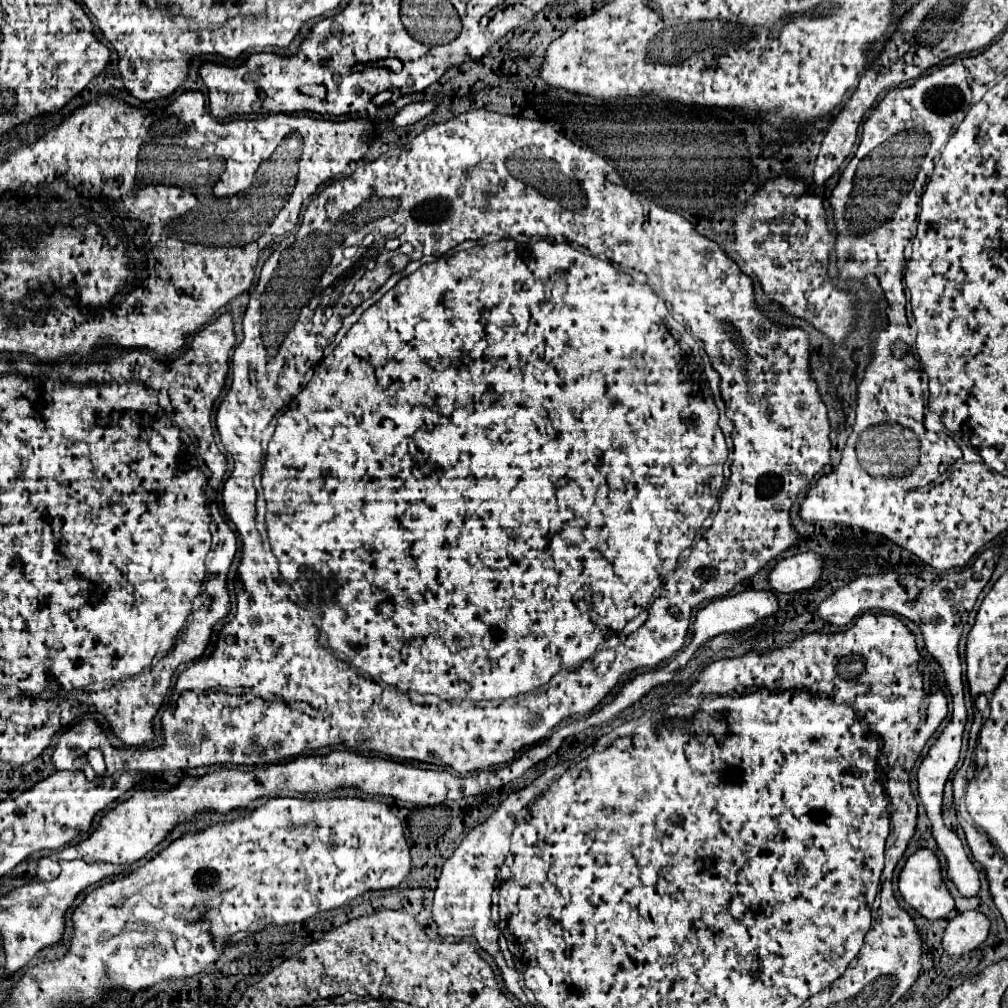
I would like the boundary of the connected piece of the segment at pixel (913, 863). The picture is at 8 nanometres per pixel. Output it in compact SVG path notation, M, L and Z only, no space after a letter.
M918 850L914 852L902 872L900 872L900 878L898 878L898 890L904 898L904 902L914 908L922 918L926 920L938 920L938 918L944 918L952 908L954 908L954 898L950 896L944 880L942 880L942 872L940 872L940 862L938 858L930 852L930 850Z

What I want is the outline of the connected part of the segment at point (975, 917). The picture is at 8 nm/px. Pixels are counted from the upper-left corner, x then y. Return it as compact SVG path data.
M976 910L962 912L948 922L948 928L942 938L942 946L952 956L966 954L986 940L988 930L990 930L990 922L982 912Z

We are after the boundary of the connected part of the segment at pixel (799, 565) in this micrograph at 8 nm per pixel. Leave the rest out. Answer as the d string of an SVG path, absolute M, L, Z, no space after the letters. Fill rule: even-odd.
M816 552L794 554L780 560L770 572L770 584L776 592L794 592L812 588L814 582L822 576L824 558Z

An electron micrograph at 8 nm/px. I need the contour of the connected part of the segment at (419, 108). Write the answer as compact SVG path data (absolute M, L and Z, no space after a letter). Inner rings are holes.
M416 102L416 104L408 104L408 106L404 106L404 108L388 122L388 126L394 128L394 126L414 124L414 122L418 122L420 118L428 116L434 108L436 108L436 102Z

